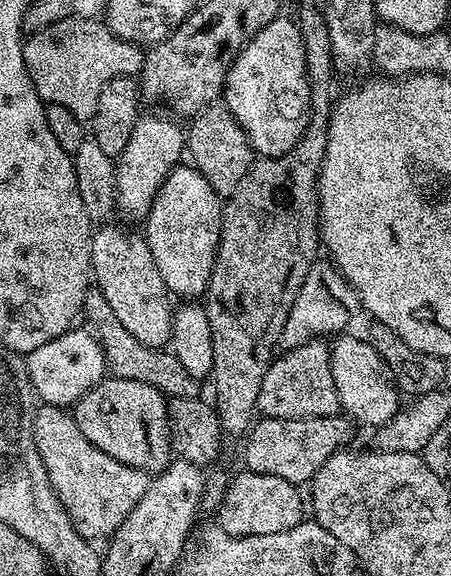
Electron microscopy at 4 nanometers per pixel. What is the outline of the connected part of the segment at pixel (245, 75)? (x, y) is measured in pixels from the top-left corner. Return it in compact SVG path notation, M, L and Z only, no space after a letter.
M278 17L248 39L228 70L222 102L246 132L257 155L277 158L294 148L308 123L310 96L302 36L293 19Z

